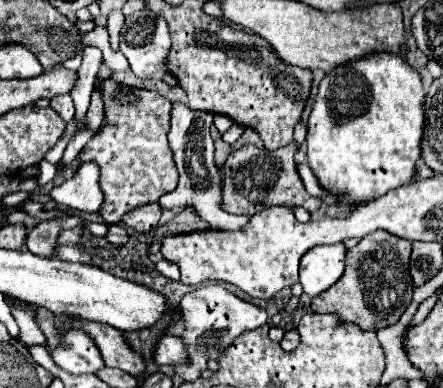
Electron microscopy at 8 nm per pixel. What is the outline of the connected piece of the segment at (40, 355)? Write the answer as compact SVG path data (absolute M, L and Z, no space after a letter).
M29 346L29 352L31 352L33 360L37 360L37 364L41 364L43 368L47 368L47 370L61 370L61 368L57 368L53 364L53 360L49 360L47 348L43 348L43 346Z

